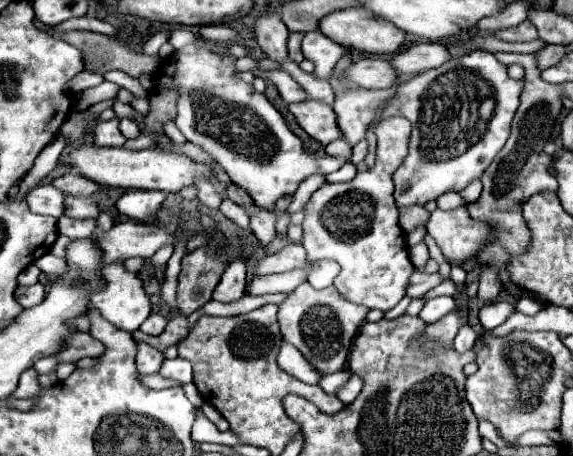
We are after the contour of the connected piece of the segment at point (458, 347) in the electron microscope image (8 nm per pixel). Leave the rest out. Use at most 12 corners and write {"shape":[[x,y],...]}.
{"shape":[[466,324],[458,330],[452,346],[456,352],[472,350],[476,332]]}

